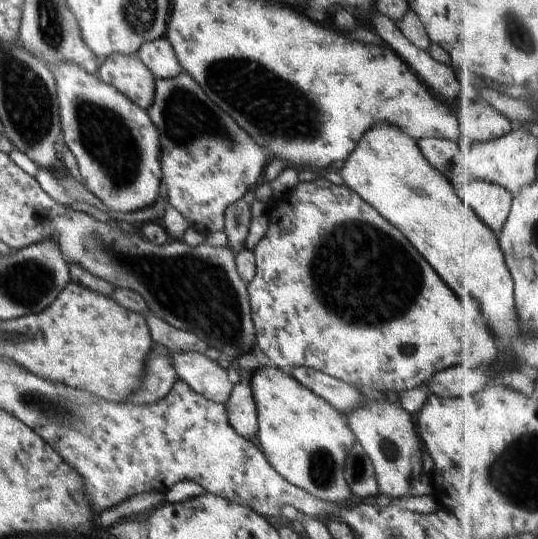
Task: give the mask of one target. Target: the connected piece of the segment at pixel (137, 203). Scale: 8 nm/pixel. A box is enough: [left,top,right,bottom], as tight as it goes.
[47,63,162,213]

